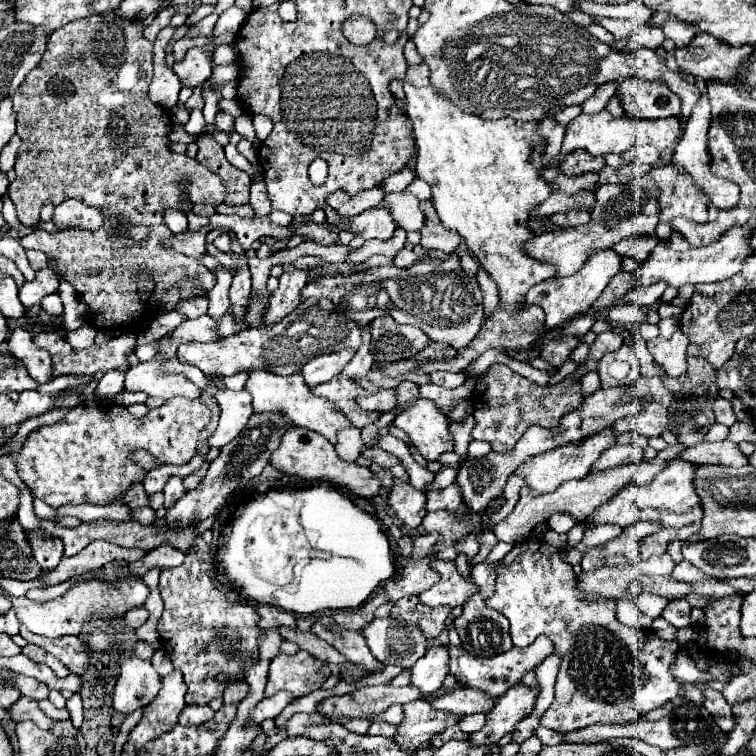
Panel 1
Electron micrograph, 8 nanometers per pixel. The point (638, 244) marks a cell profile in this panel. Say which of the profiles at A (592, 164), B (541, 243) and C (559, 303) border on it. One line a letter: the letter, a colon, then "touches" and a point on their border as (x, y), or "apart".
A: apart
B: touches (632, 235)
C: touches (617, 252)

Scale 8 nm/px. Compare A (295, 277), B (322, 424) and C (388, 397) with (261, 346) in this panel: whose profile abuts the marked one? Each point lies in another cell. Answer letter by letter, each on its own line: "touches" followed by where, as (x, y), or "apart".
A: touches (283, 317)
B: touches (273, 372)
C: apart

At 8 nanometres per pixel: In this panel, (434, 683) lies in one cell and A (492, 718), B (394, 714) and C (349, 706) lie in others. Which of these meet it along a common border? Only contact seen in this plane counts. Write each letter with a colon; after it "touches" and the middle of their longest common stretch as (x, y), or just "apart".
A: apart
B: apart
C: touches (417, 688)

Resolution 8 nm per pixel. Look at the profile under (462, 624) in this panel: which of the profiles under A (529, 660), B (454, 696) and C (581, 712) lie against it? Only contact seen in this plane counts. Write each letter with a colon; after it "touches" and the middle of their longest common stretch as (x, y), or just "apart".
A: touches (483, 657)
B: apart
C: touches (501, 614)

